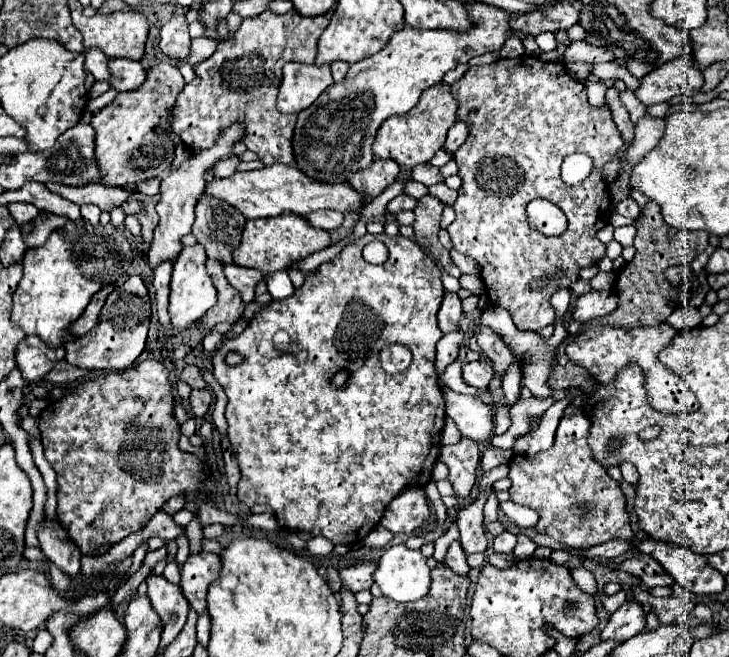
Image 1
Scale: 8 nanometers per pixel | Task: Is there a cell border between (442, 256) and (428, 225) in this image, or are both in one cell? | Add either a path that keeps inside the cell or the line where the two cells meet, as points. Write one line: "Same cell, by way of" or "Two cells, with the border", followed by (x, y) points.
Same cell, by way of (433, 241)

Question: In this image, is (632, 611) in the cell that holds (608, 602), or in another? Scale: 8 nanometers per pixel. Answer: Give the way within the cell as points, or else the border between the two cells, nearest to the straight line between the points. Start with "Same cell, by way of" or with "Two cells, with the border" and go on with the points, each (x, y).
Two cells, with the border (610, 613), (616, 611), (616, 609), (619, 609), (629, 598)

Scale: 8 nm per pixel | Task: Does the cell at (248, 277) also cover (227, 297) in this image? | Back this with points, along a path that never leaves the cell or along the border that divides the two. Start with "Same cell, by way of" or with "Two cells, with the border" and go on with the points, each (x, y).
Two cells, with the border (223, 264), (224, 275), (226, 276), (228, 283), (230, 283), (230, 285), (232, 285), (232, 287), (240, 294), (242, 303), (245, 306)

